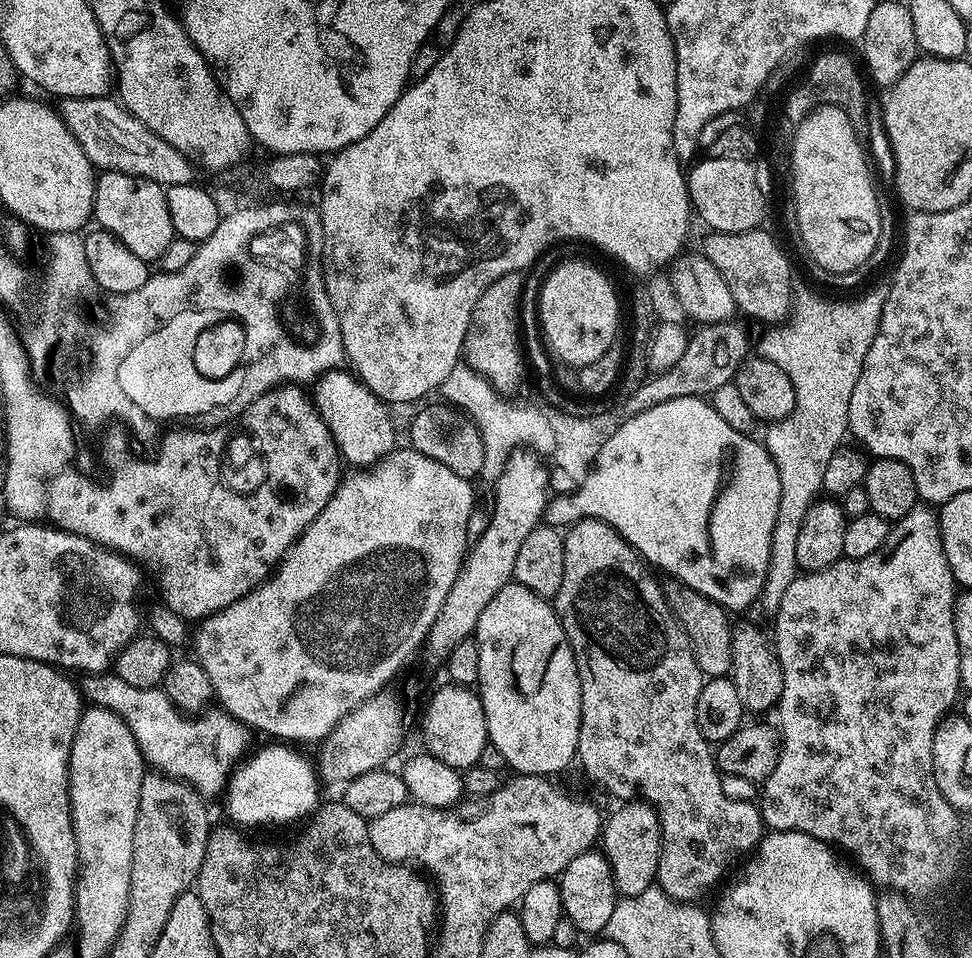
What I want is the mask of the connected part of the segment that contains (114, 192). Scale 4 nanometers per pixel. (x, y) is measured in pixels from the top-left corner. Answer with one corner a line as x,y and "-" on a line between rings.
101,171
96,177
96,193
92,214
103,231
111,232
123,244
130,246
138,258
149,262
159,261
166,246
176,236
170,222
170,206
166,206
165,185
147,180
141,176
131,176
125,172

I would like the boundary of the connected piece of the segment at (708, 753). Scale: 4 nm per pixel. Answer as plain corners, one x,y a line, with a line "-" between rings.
585,518
577,520
575,524
571,525
564,532
564,565
562,566
562,586
558,586
558,594
554,597
554,607
556,610
556,617
560,620
562,630
566,634
566,638
570,642
572,647
572,653
574,654
574,662
578,666
578,682
580,683
580,697
582,698
582,710
580,711
580,737
578,738
578,746
576,747
576,755
578,757
578,764
584,767
584,772
593,780
596,784
601,784
606,791
612,796
617,796
617,801
620,802
632,802
639,798
643,803
651,805
656,810
656,818
660,823
660,861
658,862
658,870
656,871
656,884
662,889
662,891
675,900
683,900
685,902
700,902
700,899
707,894
708,888
712,888
720,879
724,876
724,871
735,862
739,856
747,857
749,853
755,849
756,845
760,843
762,837
766,832
766,825
764,819
760,816
759,807
755,803
744,803
742,801
735,801
732,798
726,798
726,795
722,792
722,773
716,766
716,758
713,749
710,747
708,740
702,738
702,730
698,730
698,718
696,717
696,711
698,710
698,694
702,690
702,686
705,682
705,675
701,672
698,662
696,661
696,649
692,647
690,638
684,633
684,627
678,622
678,618
672,612
672,607
668,605
668,599
664,596
664,588
662,584
659,584
654,577
651,576
653,573
650,571
649,565
642,559
640,553
635,552
632,547
623,540
619,534
609,524
602,522
601,520
594,520
591,518

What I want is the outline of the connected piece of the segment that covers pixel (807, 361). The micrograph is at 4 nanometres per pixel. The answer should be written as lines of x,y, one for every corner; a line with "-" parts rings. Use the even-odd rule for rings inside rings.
884,286
852,301
827,300
808,288
797,287
792,297
790,319
769,327
760,340
759,355
786,370
790,382
794,382
796,395
793,412
785,420
767,425
766,452
776,463
774,471
778,487
778,515
771,534
766,582
759,599
768,618
775,617
783,594
799,575
795,553
799,531
823,487
826,466
830,458
837,455
840,439
848,432
850,394
854,394
854,382
858,382
858,374
862,374
870,342
874,342
874,334
878,334
887,297
888,288

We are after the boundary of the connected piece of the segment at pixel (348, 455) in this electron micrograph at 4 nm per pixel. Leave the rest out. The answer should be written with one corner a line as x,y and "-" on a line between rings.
335,370
315,381
314,405
317,415
330,430
341,457
357,469
375,466
397,447
396,428
392,425
389,405
379,400
359,376
348,370

